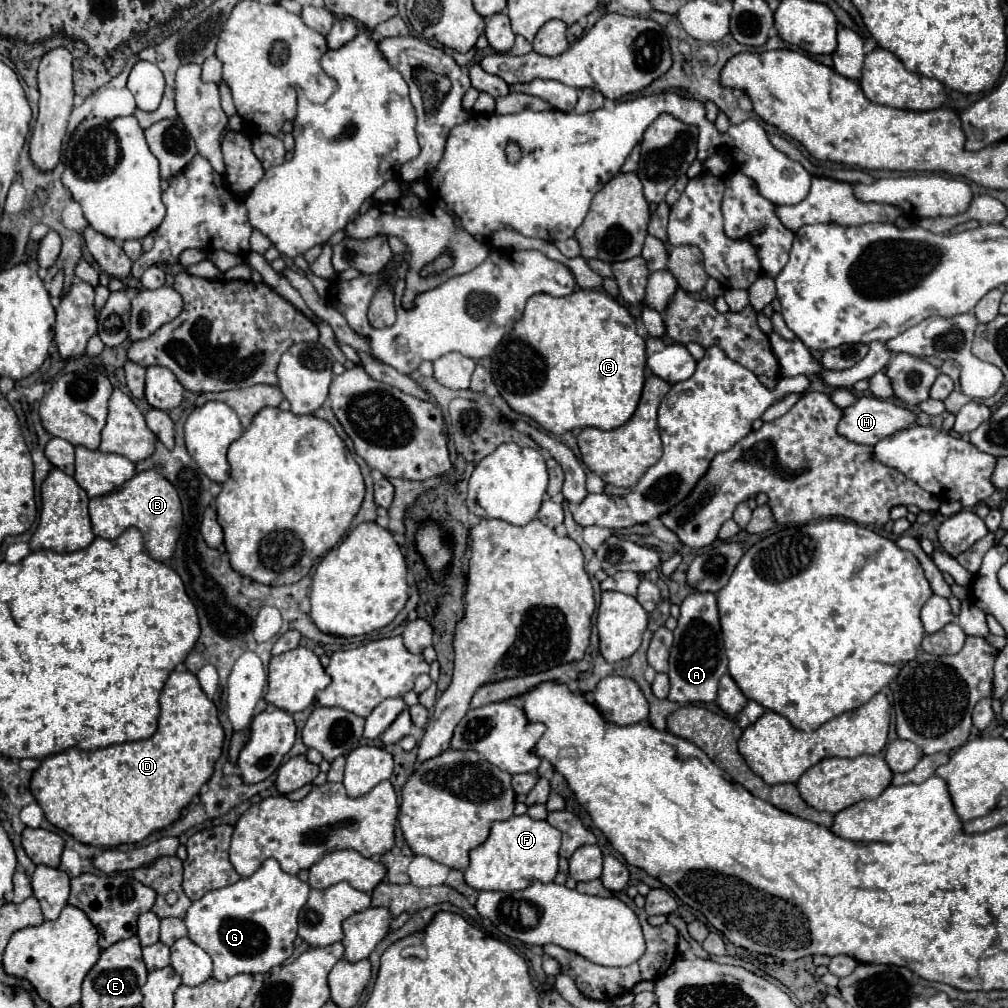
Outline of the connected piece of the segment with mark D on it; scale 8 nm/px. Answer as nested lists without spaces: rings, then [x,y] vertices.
[[[173,672],[163,690],[161,690],[161,698],[159,698],[159,706],[161,706],[161,712],[159,712],[159,730],[147,738],[147,740],[139,740],[139,742],[125,742],[125,744],[113,744],[113,746],[107,746],[107,748],[99,748],[99,750],[91,750],[91,752],[85,752],[85,750],[79,750],[79,748],[69,748],[69,750],[63,750],[59,754],[53,754],[53,756],[47,756],[41,760],[41,766],[33,772],[31,776],[31,794],[35,796],[37,804],[43,808],[45,812],[45,818],[59,830],[71,834],[75,840],[83,842],[83,844],[89,844],[89,846],[105,846],[105,848],[113,848],[113,846],[119,846],[119,844],[135,844],[135,842],[141,842],[143,838],[147,838],[153,830],[161,830],[165,826],[171,826],[173,822],[179,820],[181,816],[181,810],[199,794],[201,786],[211,778],[213,774],[213,764],[215,760],[221,756],[221,748],[223,748],[223,728],[219,724],[219,718],[217,718],[217,708],[215,704],[205,696],[205,692],[201,690],[199,682],[197,682],[197,676],[191,674],[191,672]]]

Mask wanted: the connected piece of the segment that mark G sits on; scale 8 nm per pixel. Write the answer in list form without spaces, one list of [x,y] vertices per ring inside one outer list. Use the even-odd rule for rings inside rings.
[[[269,858],[261,868],[239,882],[211,890],[195,900],[185,916],[189,938],[213,960],[213,976],[221,982],[235,974],[269,972],[293,954],[297,916],[309,896],[309,884],[285,874],[277,860]]]

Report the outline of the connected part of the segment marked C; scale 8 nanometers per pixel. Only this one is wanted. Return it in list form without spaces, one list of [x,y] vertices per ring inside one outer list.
[[[577,290],[569,296],[563,298],[555,298],[549,294],[533,294],[527,300],[525,312],[521,316],[521,320],[515,324],[515,328],[501,340],[501,344],[495,348],[495,352],[491,354],[491,374],[493,374],[493,382],[499,390],[499,394],[503,396],[503,400],[511,406],[513,412],[529,416],[531,420],[535,420],[541,428],[545,428],[547,432],[561,436],[573,428],[601,428],[601,430],[613,430],[623,426],[635,412],[639,398],[641,398],[641,390],[643,390],[643,382],[645,382],[645,364],[647,364],[647,354],[645,354],[645,340],[637,334],[635,322],[631,318],[631,314],[627,312],[625,306],[621,306],[617,300],[613,300],[611,296],[607,296],[603,290]]]

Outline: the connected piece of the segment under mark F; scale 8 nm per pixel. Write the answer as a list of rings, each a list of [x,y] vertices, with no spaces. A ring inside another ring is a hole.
[[[527,814],[513,816],[505,822],[493,822],[489,838],[469,852],[465,882],[475,890],[523,890],[531,880],[553,882],[557,876],[561,832],[545,820],[531,820]]]

